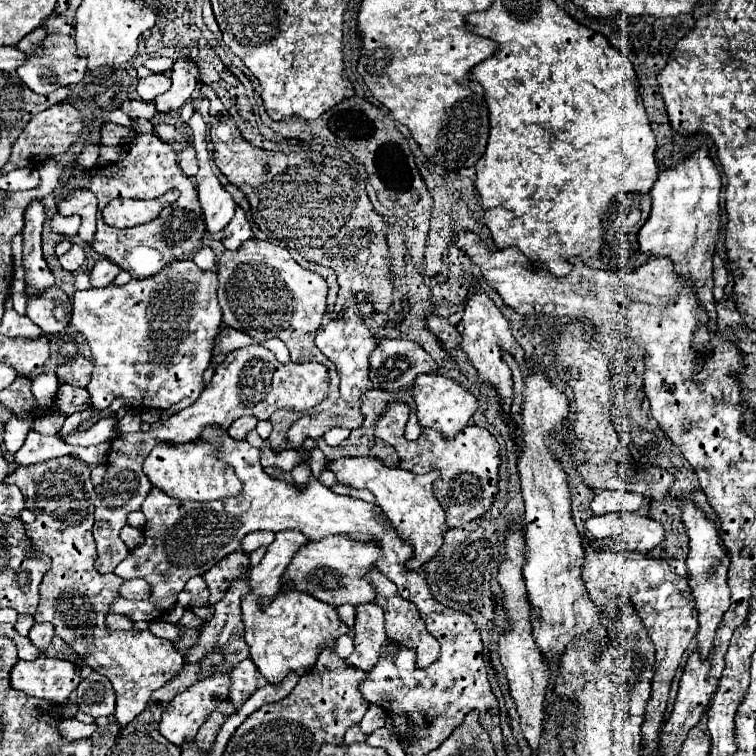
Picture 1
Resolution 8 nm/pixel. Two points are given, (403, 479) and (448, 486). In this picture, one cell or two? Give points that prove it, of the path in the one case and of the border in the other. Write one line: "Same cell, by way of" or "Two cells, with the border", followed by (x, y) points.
Two cells, with the border (399, 467), (411, 470), (416, 474), (428, 473), (433, 469), (439, 470), (439, 479), (436, 482), (436, 486), (434, 486), (434, 494), (441, 505)

